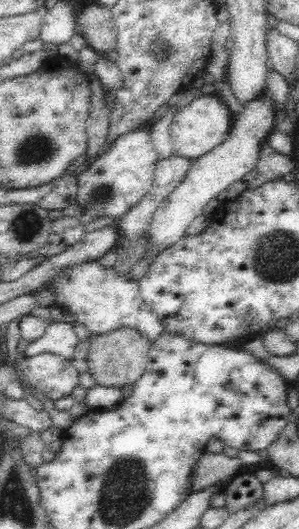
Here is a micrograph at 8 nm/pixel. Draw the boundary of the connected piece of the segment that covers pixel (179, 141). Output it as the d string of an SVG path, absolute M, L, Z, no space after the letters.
M216 94L196 97L188 105L179 108L171 120L169 133L173 153L189 160L208 153L224 141L233 120L234 116L228 105Z

